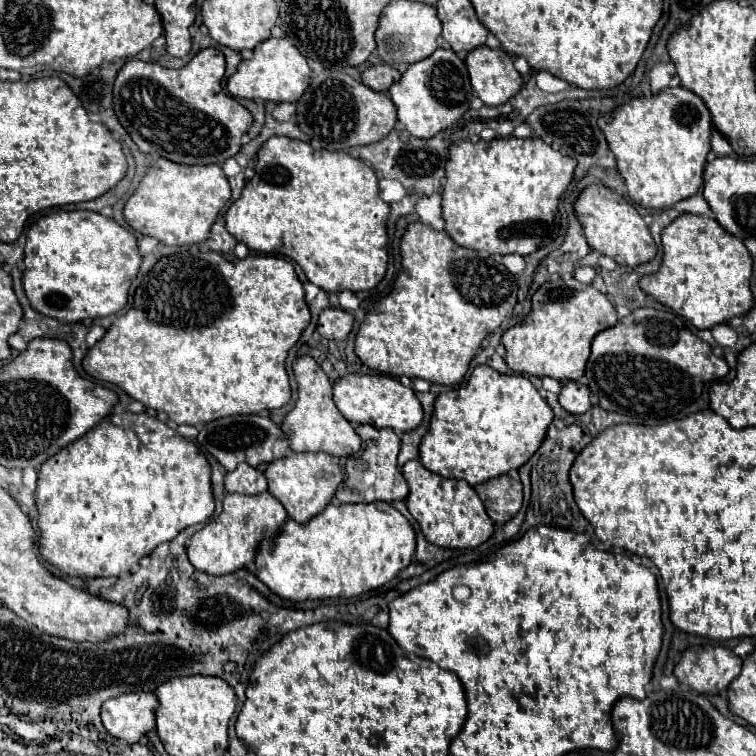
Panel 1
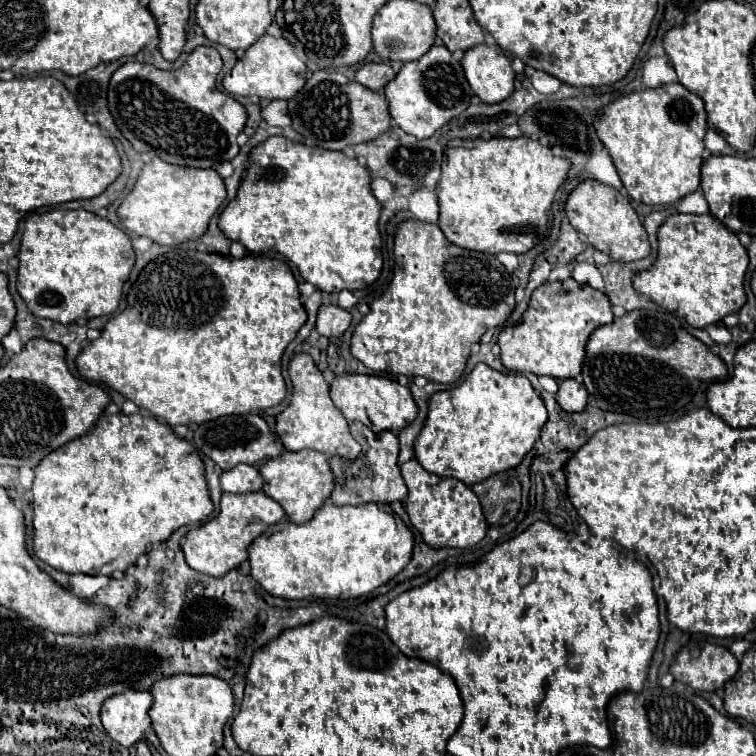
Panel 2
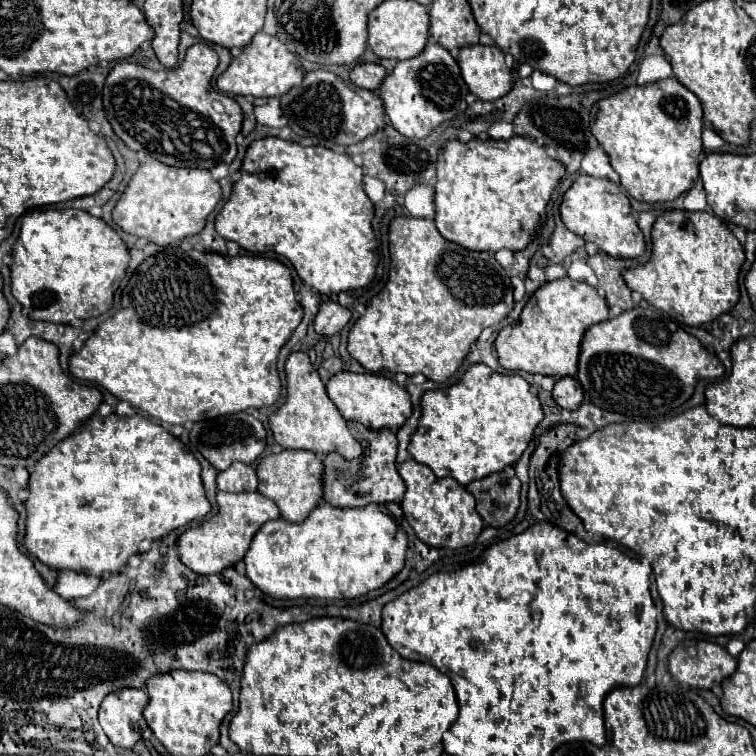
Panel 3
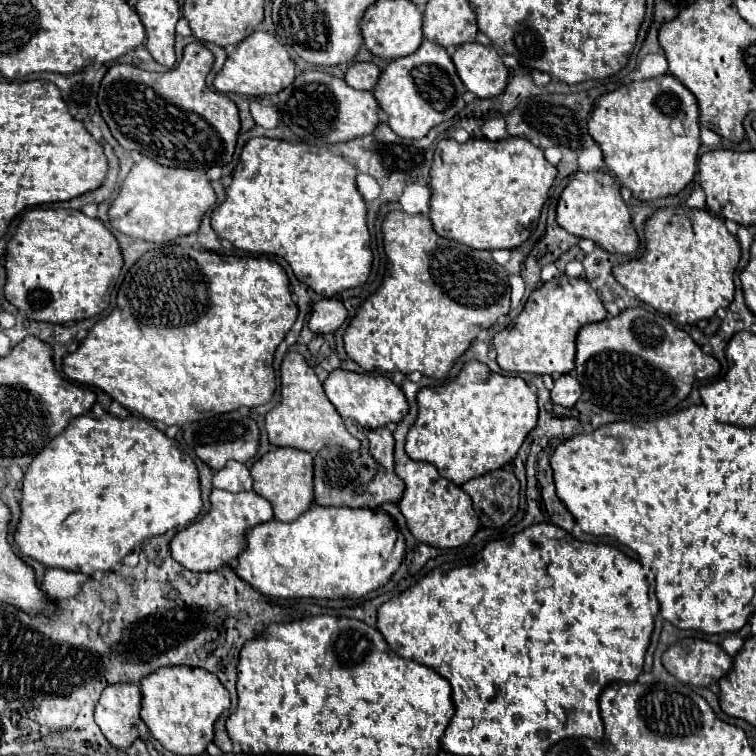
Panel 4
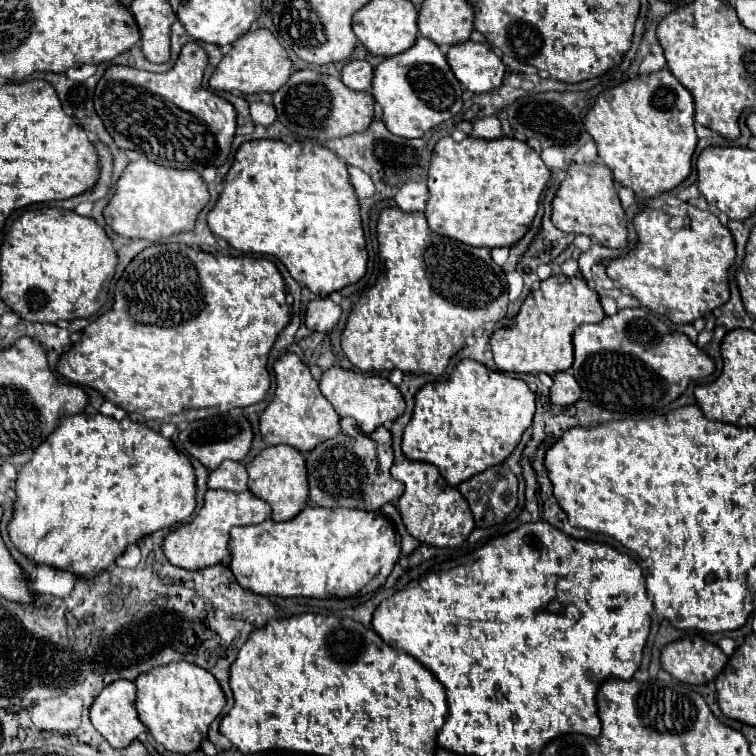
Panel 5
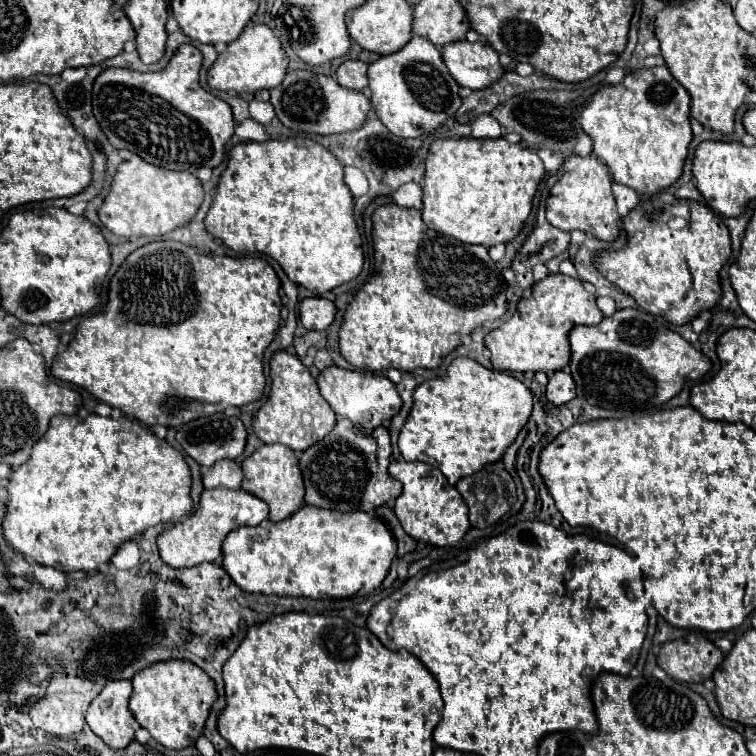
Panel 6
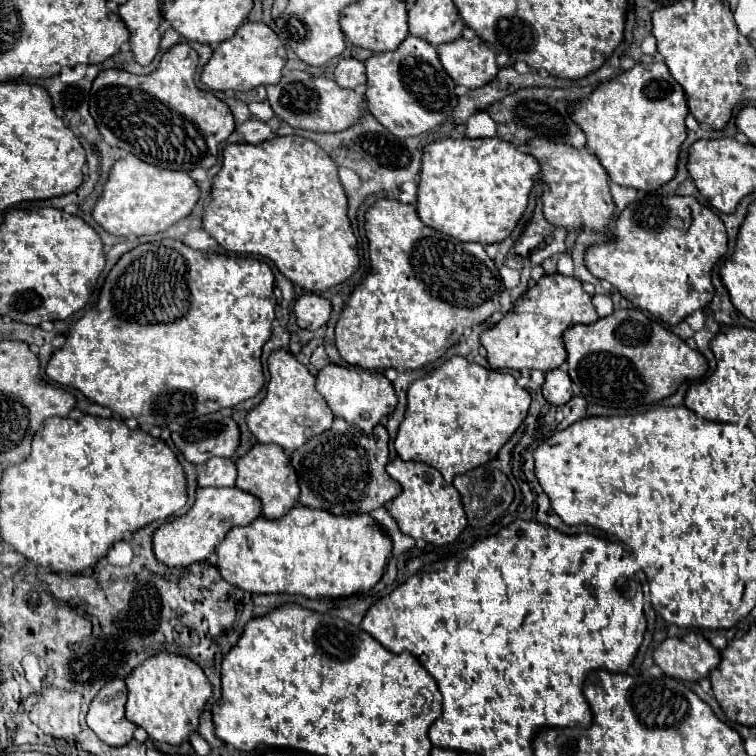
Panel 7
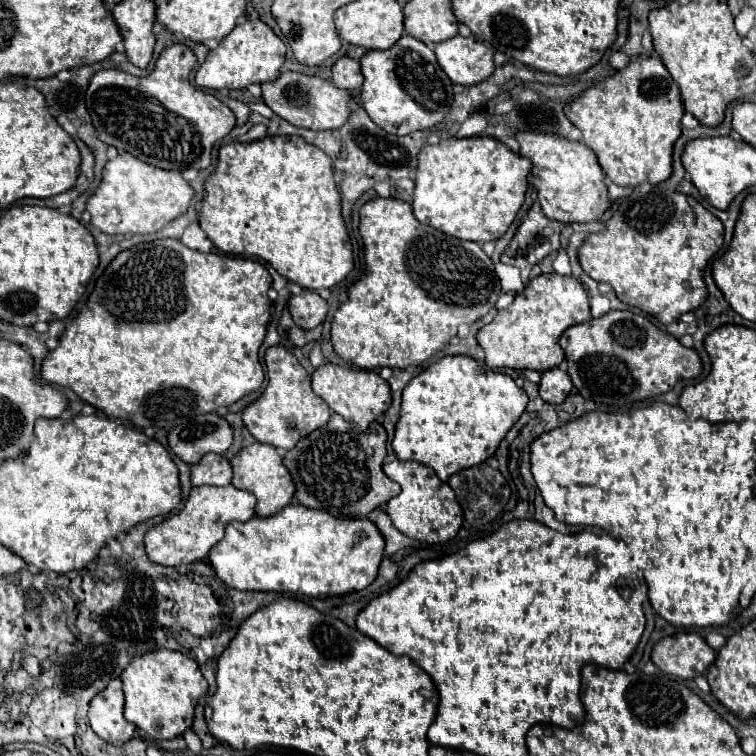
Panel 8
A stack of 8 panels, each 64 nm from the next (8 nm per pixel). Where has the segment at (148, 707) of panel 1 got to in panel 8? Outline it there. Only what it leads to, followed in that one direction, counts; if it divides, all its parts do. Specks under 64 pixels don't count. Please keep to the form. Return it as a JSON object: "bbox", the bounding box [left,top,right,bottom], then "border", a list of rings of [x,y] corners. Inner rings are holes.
{"bbox":[88,680,136,744],"border":[[[110,680],[110,684],[92,698],[88,720],[90,728],[110,744],[124,744],[132,738],[136,726],[128,722],[122,714],[124,710],[124,692],[122,680]]]}

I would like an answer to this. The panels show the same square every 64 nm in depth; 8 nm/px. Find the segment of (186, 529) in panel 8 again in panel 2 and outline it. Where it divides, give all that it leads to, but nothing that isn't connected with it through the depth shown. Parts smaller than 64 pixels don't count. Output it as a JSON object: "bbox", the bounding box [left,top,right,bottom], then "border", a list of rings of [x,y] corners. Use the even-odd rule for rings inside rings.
{"bbox":[182,492,286,576],"border":[[[264,492],[254,494],[222,494],[220,514],[208,520],[198,530],[190,530],[186,534],[186,542],[182,544],[186,562],[196,572],[208,576],[224,576],[226,572],[238,568],[248,560],[248,548],[256,536],[266,532],[272,524],[280,522],[286,516],[282,506],[266,496]]]}

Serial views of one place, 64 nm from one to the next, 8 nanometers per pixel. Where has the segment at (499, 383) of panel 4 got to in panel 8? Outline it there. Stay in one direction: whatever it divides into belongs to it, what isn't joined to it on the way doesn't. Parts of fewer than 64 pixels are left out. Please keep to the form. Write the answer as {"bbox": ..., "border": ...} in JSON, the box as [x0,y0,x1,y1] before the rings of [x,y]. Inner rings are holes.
{"bbox":[392,356,528,480],"border":[[[446,356],[432,364],[428,370],[410,380],[402,392],[400,420],[396,422],[396,434],[392,448],[400,460],[416,460],[434,468],[440,480],[448,478],[464,468],[476,466],[494,456],[508,430],[518,422],[528,404],[528,394],[516,386],[516,382],[502,372],[484,370],[470,356]]]}

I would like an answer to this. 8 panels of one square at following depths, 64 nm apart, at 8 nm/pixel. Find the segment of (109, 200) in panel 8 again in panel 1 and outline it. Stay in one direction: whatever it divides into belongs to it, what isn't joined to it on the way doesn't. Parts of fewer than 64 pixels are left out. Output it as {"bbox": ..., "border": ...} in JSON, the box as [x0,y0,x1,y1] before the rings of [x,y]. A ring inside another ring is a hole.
{"bbox":[124,158,232,244],"border":[[[158,158],[142,178],[138,190],[128,198],[124,216],[136,232],[152,236],[162,244],[198,244],[208,238],[218,212],[224,208],[230,196],[232,190],[220,166],[186,166]]]}

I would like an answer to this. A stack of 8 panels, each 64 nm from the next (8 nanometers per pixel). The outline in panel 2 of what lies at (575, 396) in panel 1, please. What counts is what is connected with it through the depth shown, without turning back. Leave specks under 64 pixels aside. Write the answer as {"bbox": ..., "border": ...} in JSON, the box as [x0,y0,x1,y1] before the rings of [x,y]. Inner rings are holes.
{"bbox":[556,378,588,412],"border":[[[570,378],[570,380],[560,382],[560,388],[556,392],[556,400],[566,412],[582,412],[588,404],[588,392],[582,382]]]}

